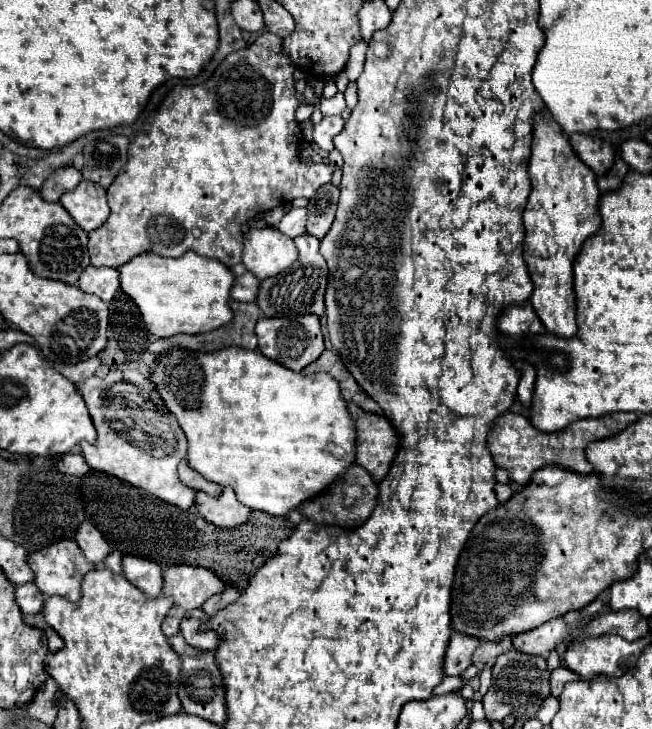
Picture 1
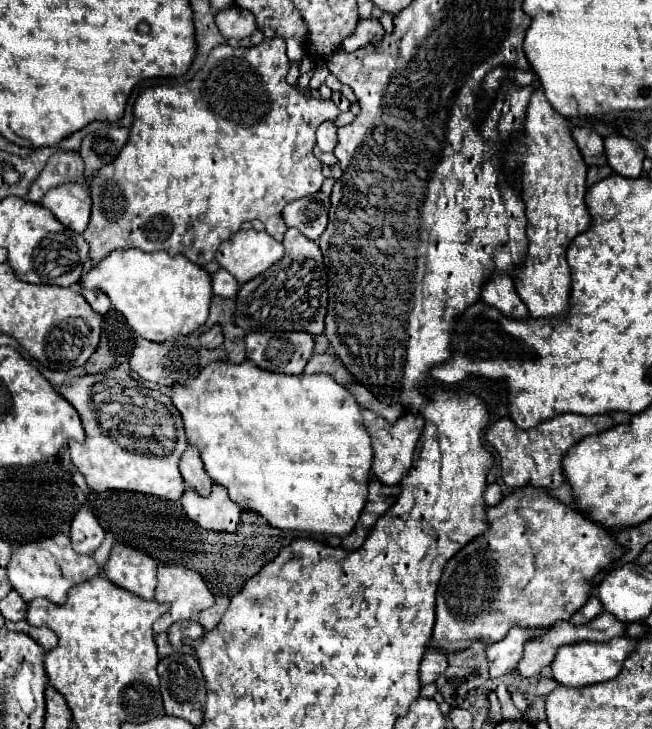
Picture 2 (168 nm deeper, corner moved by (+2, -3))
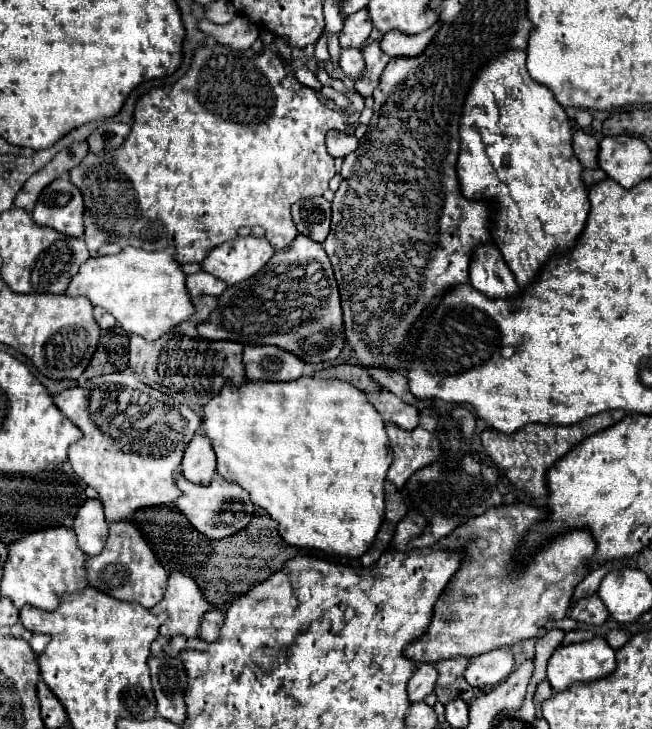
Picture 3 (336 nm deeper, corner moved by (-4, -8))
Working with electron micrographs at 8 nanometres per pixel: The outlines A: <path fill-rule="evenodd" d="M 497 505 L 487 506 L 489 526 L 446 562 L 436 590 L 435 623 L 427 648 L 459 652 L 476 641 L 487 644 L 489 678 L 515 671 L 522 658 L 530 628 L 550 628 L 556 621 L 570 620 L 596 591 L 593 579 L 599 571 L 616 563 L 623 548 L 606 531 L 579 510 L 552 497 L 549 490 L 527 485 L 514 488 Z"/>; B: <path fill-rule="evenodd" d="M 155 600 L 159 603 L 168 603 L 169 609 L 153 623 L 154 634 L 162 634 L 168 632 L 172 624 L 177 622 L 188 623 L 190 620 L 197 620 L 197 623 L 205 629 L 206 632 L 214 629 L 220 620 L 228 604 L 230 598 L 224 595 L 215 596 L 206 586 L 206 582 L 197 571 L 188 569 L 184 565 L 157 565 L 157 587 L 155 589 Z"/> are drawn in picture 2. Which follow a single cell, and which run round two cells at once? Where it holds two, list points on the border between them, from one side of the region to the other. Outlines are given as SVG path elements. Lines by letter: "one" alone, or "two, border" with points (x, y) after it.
A: two, border (529, 629), (527, 627), (514, 626), (502, 638), (487, 644)
B: two, border (215, 596), (214, 602), (205, 608), (196, 617), (197, 619)

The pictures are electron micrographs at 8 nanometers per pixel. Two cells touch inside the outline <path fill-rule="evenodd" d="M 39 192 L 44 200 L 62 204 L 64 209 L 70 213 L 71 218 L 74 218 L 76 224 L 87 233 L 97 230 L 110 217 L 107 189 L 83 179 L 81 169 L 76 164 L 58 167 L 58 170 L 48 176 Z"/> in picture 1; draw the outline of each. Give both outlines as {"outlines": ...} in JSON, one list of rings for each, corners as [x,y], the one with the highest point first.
{"outlines":[[[[76,164],[58,167],[48,176],[39,192],[44,200],[59,202],[62,194],[75,190],[82,179],[81,169]]],[[[82,179],[75,190],[62,194],[59,204],[64,206],[76,224],[90,233],[106,223],[110,217],[107,189]]]]}

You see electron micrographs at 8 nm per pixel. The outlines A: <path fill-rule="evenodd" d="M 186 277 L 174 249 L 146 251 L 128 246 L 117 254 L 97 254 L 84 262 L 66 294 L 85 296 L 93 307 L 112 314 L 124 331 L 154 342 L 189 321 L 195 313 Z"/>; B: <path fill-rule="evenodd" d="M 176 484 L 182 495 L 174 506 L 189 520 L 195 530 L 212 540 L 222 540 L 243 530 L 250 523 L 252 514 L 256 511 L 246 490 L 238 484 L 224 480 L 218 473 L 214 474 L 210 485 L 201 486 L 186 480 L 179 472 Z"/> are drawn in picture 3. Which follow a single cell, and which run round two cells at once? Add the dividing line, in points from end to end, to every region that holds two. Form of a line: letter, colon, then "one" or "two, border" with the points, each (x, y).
A: one
B: one

